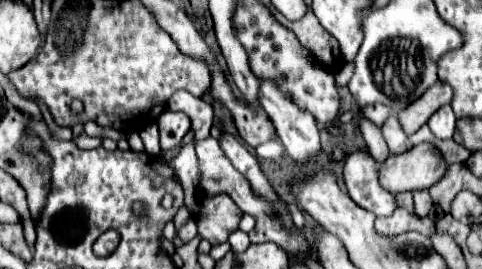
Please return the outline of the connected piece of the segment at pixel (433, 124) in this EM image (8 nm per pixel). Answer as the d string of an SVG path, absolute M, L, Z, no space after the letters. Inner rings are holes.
M444 105L440 107L428 121L428 127L432 131L434 137L438 139L450 139L452 133L454 133L454 123L456 123L456 117L454 117L454 111L450 105Z

